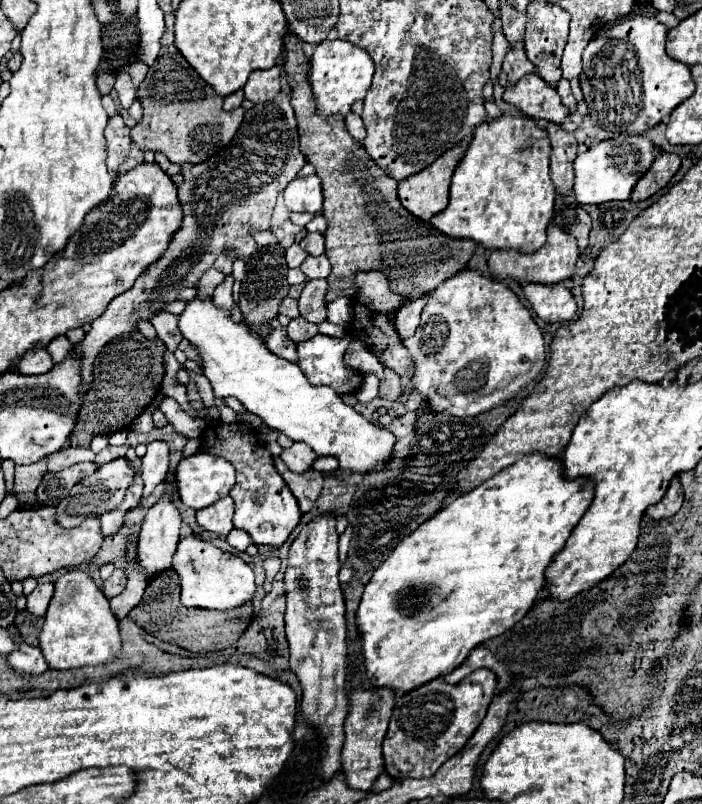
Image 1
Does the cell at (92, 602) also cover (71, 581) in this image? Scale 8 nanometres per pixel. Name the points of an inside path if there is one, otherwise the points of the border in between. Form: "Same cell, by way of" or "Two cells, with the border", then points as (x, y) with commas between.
Same cell, by way of (86, 589)

